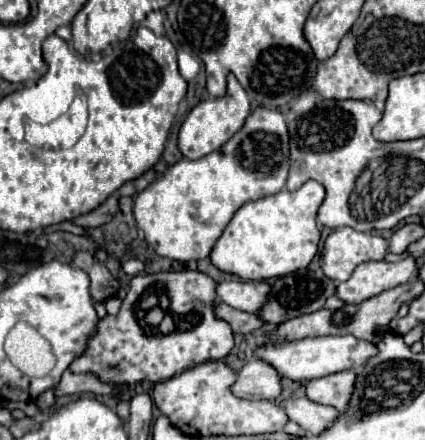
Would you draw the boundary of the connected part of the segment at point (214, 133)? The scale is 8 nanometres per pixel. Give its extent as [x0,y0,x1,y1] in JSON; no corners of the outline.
[179,74,251,160]

